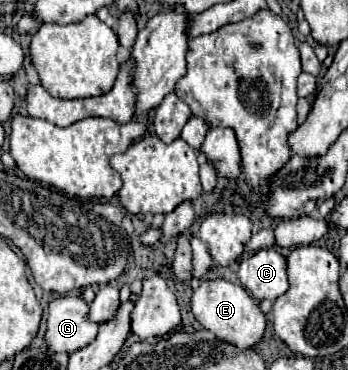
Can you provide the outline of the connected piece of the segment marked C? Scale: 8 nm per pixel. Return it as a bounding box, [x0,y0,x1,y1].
[237,249,289,301]

